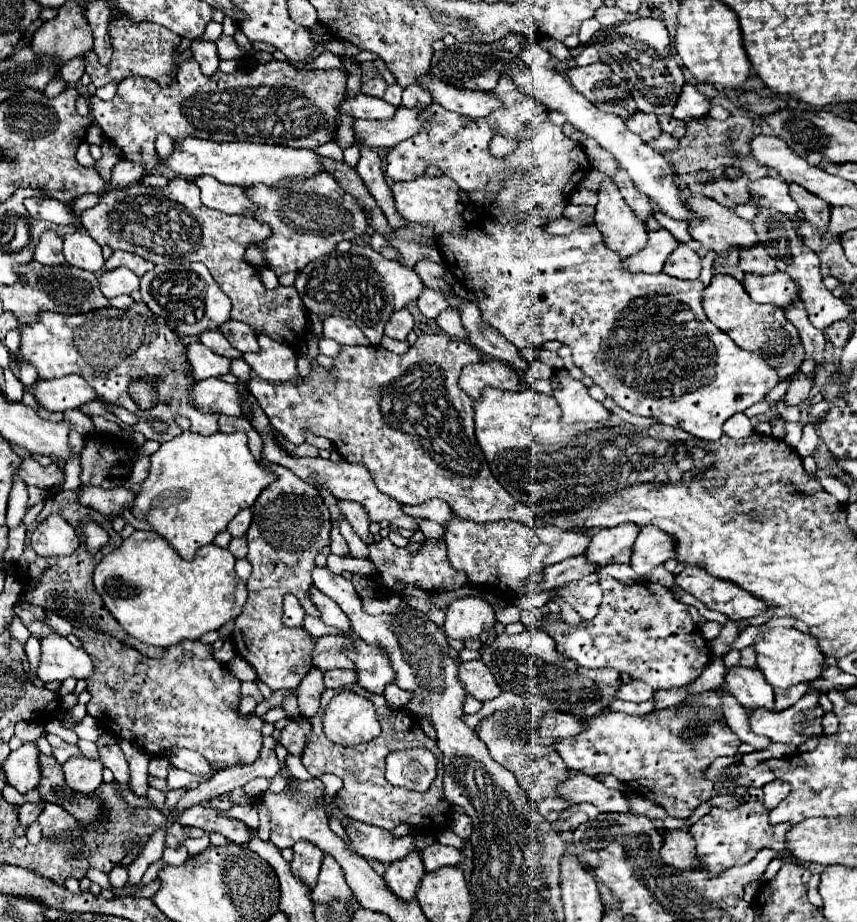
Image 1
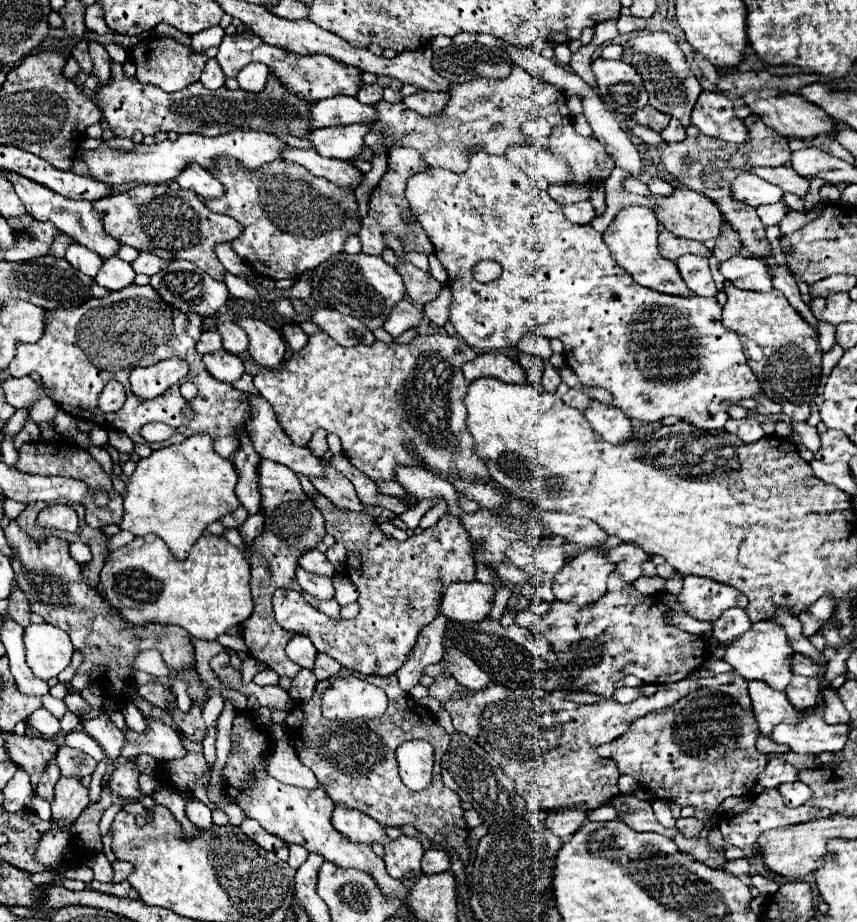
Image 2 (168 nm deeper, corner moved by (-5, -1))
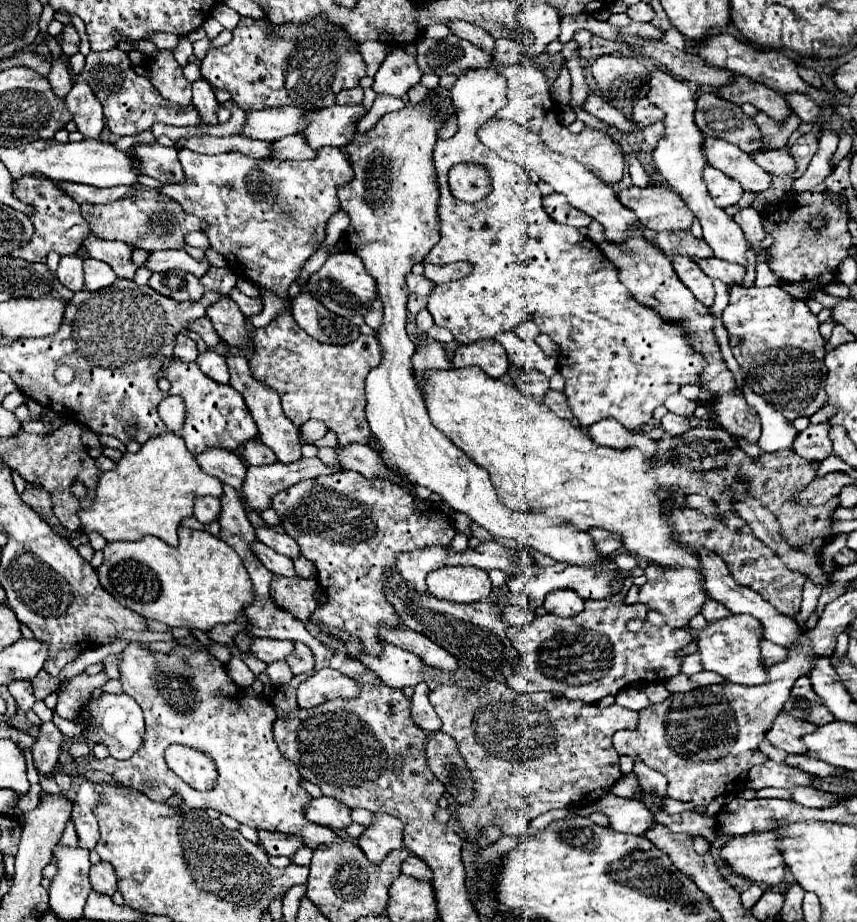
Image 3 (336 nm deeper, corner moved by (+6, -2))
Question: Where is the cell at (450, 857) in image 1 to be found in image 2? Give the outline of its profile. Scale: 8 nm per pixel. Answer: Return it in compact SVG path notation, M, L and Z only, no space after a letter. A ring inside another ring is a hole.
M426 849L420 867L422 873L444 873L450 869L450 855L440 849Z

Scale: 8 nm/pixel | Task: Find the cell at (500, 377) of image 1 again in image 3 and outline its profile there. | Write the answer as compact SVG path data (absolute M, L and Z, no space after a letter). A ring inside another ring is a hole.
M481 340L477 344L463 344L453 356L453 368L479 366L493 378L503 378L509 370L505 348L497 340Z

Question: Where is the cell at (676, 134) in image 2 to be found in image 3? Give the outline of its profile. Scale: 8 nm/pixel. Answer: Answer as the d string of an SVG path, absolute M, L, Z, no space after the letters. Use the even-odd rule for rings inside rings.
M657 122L657 124L653 124L653 126L643 128L643 138L645 138L645 142L647 142L651 148L657 146L657 142L661 140L663 134L665 134L665 126L663 126L663 122Z

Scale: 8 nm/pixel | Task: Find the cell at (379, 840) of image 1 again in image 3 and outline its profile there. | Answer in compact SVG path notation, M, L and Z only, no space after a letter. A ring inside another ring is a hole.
M327 796L313 798L305 808L305 818L331 830L345 830L353 822L349 808L345 808L345 804L341 804L339 800Z

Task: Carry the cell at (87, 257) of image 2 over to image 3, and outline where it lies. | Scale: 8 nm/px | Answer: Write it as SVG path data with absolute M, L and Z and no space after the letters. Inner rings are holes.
M77 254L61 256L59 268L57 268L57 278L65 288L69 288L73 292L83 290L83 258Z

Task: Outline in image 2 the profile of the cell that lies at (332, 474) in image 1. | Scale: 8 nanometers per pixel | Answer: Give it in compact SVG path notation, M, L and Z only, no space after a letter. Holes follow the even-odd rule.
M248 395L248 401L250 401L250 407L252 407L252 419L248 421L246 429L250 431L250 439L252 439L252 445L256 449L256 453L262 457L262 459L270 459L270 461L276 461L276 463L282 463L286 467L290 467L292 471L296 473L302 473L306 477L316 477L316 475L324 475L322 471L322 465L320 465L320 459L314 457L306 447L298 447L292 443L292 439L282 431L280 423L276 421L276 415L270 407L268 401L264 401L262 397L258 395Z

